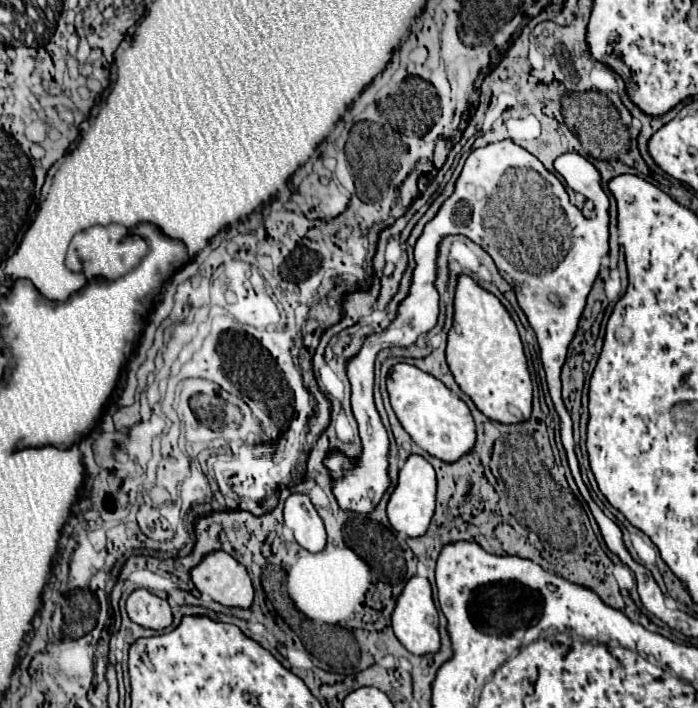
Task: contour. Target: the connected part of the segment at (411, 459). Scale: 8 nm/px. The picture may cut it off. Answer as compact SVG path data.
M409 455L403 467L399 469L395 491L391 493L387 503L387 517L397 531L409 537L419 537L427 531L431 515L435 511L435 485L435 471L429 461L421 455Z

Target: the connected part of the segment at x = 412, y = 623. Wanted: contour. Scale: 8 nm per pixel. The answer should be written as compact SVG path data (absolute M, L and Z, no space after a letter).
M413 575L403 591L399 593L397 601L395 601L395 609L391 615L391 627L395 631L395 637L405 645L405 649L409 649L415 655L425 655L425 653L435 653L439 649L439 631L437 631L437 609L431 597L431 585L427 581L427 577L419 577Z

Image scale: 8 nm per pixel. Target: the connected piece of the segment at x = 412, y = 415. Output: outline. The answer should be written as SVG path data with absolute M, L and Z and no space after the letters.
M397 363L389 373L387 391L399 423L411 435L411 439L429 455L451 463L471 451L475 443L475 425L471 411L439 379L421 371L415 365Z

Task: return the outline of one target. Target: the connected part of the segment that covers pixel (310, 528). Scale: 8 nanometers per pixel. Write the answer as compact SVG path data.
M291 493L283 507L283 523L295 533L297 543L317 553L325 547L325 527L307 493Z

